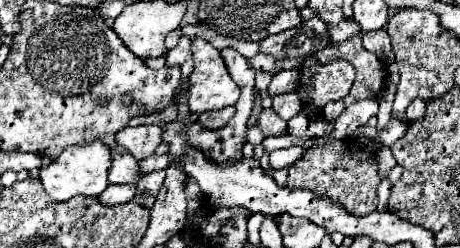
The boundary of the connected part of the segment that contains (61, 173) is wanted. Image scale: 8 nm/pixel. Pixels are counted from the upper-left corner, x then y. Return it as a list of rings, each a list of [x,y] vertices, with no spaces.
[[[93,141],[89,145],[83,147],[67,147],[57,159],[53,159],[47,167],[43,167],[39,171],[39,177],[45,185],[47,195],[53,201],[67,201],[75,195],[89,195],[89,197],[97,197],[107,185],[107,171],[111,167],[111,153],[107,151],[107,147],[99,141]]]

